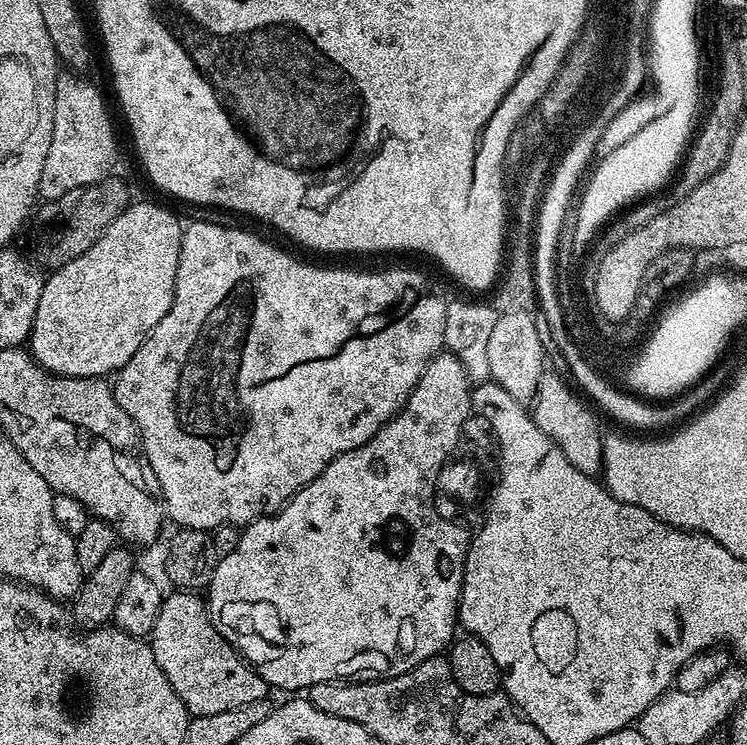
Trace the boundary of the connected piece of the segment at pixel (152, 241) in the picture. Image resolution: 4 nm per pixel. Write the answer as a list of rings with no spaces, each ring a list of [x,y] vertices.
[[[129,203],[90,250],[55,269],[45,279],[30,337],[32,359],[47,372],[59,376],[104,378],[119,372],[130,358],[134,358],[138,346],[142,346],[154,326],[166,318],[174,303],[181,235],[182,223],[170,209],[160,204]]]

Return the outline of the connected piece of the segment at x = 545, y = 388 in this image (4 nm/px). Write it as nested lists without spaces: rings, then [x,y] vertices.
[[[555,370],[544,372],[537,384],[536,395],[530,401],[532,421],[538,426],[538,430],[542,430],[542,434],[546,434],[546,438],[556,443],[562,454],[566,454],[566,462],[570,462],[570,466],[582,470],[582,474],[587,476],[599,477],[604,466],[602,431],[600,432],[595,418],[592,417],[593,409],[577,395],[573,385],[564,379],[565,377]]]

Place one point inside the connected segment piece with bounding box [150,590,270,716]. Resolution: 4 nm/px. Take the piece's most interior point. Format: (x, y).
(210, 676)

